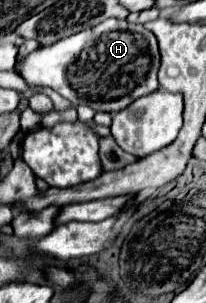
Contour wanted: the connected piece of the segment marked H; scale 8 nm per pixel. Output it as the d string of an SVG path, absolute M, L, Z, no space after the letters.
M112 17L92 29L60 39L50 47L32 51L16 69L30 87L44 85L72 101L74 107L88 105L94 111L114 115L132 101L158 89L160 51L156 35L144 29L144 25Z

